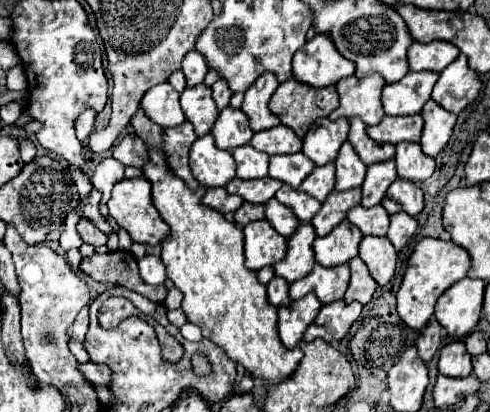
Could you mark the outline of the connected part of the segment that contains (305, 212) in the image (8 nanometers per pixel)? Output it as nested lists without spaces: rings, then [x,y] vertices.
[[[282,184],[282,188],[276,192],[274,198],[276,198],[280,204],[288,206],[302,224],[310,224],[312,218],[314,218],[314,214],[316,214],[316,212],[320,210],[320,206],[322,206],[322,204],[316,202],[312,196],[308,196],[308,194],[304,194],[304,192],[298,192],[298,190],[290,188],[288,184]]]

